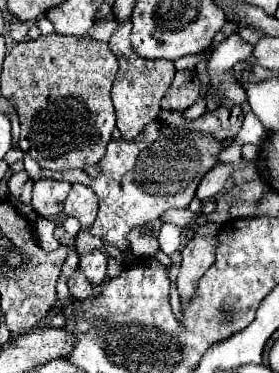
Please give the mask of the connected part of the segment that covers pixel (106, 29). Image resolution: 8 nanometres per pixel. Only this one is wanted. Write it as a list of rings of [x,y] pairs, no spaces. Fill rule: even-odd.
[[[105,21],[105,23],[99,23],[99,25],[93,25],[89,31],[87,31],[87,37],[91,39],[101,39],[101,41],[107,41],[111,37],[115,29],[115,21]]]

